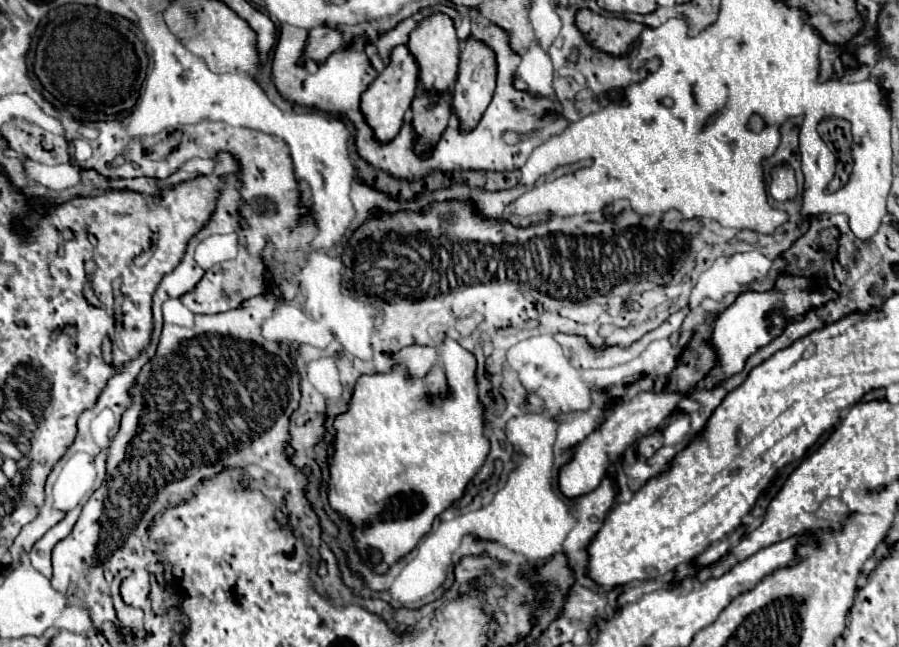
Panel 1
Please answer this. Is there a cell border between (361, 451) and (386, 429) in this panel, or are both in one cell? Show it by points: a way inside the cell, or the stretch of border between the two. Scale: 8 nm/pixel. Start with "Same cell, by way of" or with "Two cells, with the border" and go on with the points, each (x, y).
Same cell, by way of (372, 439)

